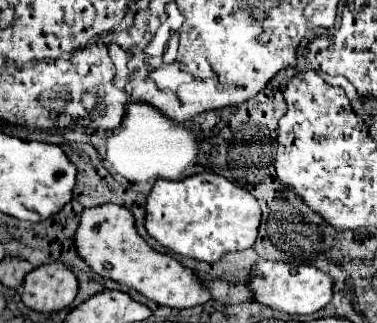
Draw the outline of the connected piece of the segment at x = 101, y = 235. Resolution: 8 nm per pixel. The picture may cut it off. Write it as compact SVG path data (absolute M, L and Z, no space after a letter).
M105 203L93 209L83 209L75 231L75 249L79 257L101 277L125 283L159 305L195 307L211 299L211 295L199 287L199 281L191 275L191 269L183 267L179 261L175 265L173 255L155 251L137 235L133 215L121 205Z

